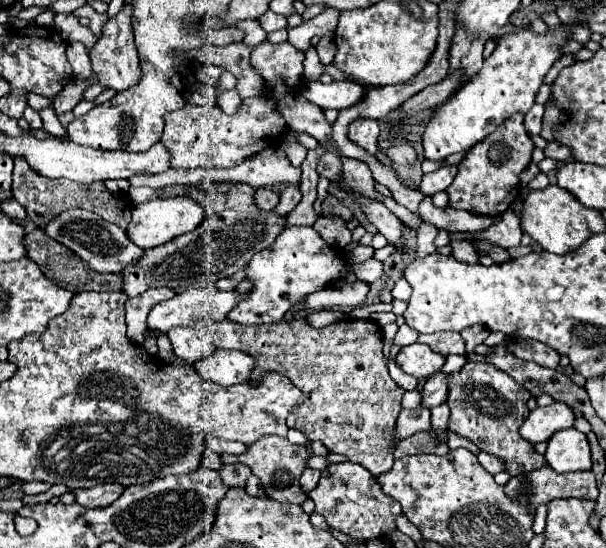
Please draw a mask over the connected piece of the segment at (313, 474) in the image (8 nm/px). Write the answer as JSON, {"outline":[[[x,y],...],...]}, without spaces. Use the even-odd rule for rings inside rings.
{"outline":[[[305,469],[303,471],[303,475],[301,475],[301,487],[303,487],[303,491],[305,491],[305,495],[309,495],[315,487],[317,487],[317,481],[319,481],[319,471],[317,469]]]}

